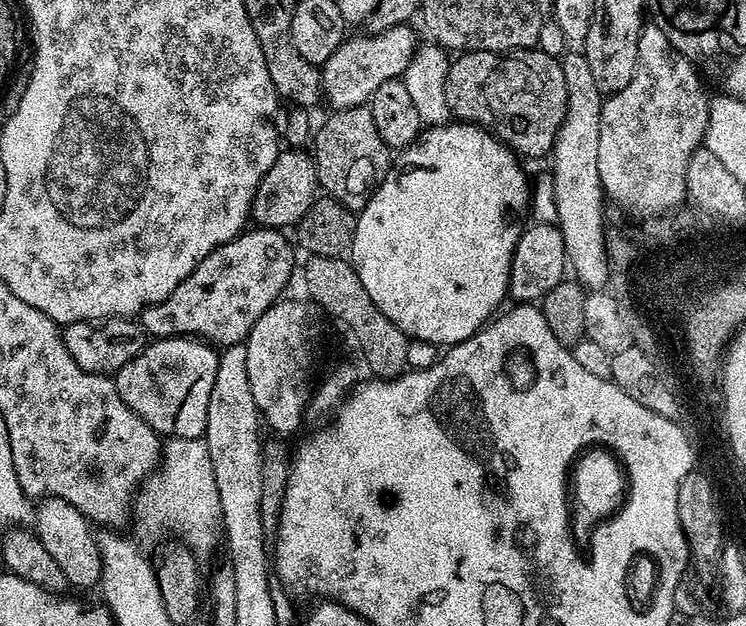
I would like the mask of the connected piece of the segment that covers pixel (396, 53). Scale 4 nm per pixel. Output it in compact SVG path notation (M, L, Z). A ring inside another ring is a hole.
M399 24L385 32L363 35L349 35L320 68L320 91L326 104L328 100L329 109L359 108L367 105L374 90L382 82L403 77L406 66L410 66L412 55L418 47L416 32L408 24Z

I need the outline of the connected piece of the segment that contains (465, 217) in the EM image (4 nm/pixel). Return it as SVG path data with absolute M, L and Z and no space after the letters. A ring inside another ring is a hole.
M449 122L425 127L415 141L397 156L400 157L397 160L395 157L391 161L388 173L384 175L384 181L373 190L366 206L359 209L350 259L352 265L356 267L358 278L362 278L362 286L366 286L366 294L374 298L374 306L378 306L378 310L382 310L382 314L386 314L386 318L390 318L390 322L398 326L398 330L402 330L414 340L425 340L437 346L451 346L479 332L497 315L496 307L508 296L512 255L518 238L526 227L524 215L526 218L530 212L530 176L528 178L524 173L524 168L520 165L523 163L503 140L498 139L489 129L467 122Z

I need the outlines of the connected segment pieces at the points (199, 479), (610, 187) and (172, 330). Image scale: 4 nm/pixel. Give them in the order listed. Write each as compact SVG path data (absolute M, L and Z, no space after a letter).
M171 438L163 445L162 463L152 475L145 478L134 496L134 520L152 532L168 532L172 528L173 537L187 544L197 557L204 558L216 548L222 540L222 503L219 502L218 483L215 482L214 465L210 450L204 438Z
M645 23L644 28L640 31L638 38L638 62L634 70L634 78L622 90L611 93L604 100L602 114L600 115L600 133L598 134L598 174L604 187L605 197L616 204L621 204L624 208L629 208L632 212L652 212L652 214L667 213L671 209L685 203L688 195L687 190L687 164L696 150L705 143L708 134L708 105L710 103L709 93L704 93L704 88L700 85L702 76L699 71L691 64L684 55L672 45L670 38L658 30L654 23Z
M252 226L230 242L218 246L218 250L206 254L206 258L202 258L198 266L194 266L194 270L186 279L178 282L178 287L174 289L174 294L170 294L170 298L162 298L162 302L152 304L139 313L140 327L152 338L195 336L221 349L228 348L232 344L245 343L258 318L261 318L268 307L285 295L284 287L292 276L297 249L293 241L289 237L288 241L284 236L287 235L279 228Z

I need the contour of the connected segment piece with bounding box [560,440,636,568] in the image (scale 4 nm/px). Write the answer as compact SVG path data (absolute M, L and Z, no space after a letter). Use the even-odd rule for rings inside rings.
M584 440L584 444L572 448L572 452L575 456L568 456L572 464L564 464L564 469L571 473L574 468L576 492L574 488L574 504L571 499L560 500L560 508L564 508L564 536L574 536L572 556L580 560L580 568L592 568L592 564L596 564L596 536L600 536L600 528L616 524L616 520L628 512L625 504L632 504L632 495L628 492L636 492L636 480L632 480L632 464L628 464L628 456L624 456L616 444L608 444L608 440ZM610 486L616 488L612 496L608 496ZM608 500L618 505L613 512L608 512Z

